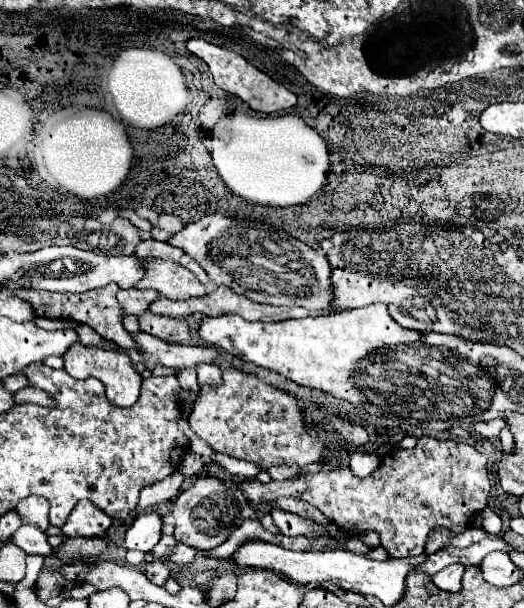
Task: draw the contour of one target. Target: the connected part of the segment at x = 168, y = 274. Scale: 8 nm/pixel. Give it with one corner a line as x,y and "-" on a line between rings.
143,258
145,276
137,282
137,288
153,288
161,296
171,300
185,300
191,296
203,296
209,292
195,274
191,274
179,262
163,262
155,258

